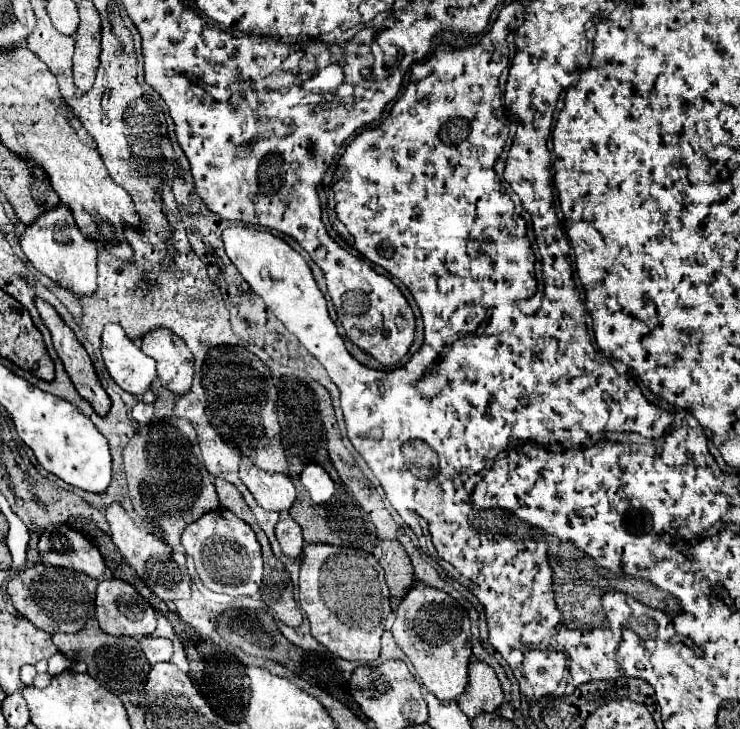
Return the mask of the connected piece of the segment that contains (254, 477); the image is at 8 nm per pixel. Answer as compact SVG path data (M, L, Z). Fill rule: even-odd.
M243 457L239 463L239 477L255 501L267 511L289 511L295 501L295 487L287 473L263 471Z

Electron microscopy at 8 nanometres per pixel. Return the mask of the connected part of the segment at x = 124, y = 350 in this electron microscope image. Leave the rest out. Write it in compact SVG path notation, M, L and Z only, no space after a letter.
M105 325L101 333L101 355L113 381L131 395L143 395L155 379L155 361L125 337L119 325Z

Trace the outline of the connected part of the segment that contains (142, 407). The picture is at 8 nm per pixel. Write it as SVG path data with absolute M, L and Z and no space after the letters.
M139 399L139 403L131 409L131 417L137 421L137 423L149 423L153 419L153 405L147 405Z

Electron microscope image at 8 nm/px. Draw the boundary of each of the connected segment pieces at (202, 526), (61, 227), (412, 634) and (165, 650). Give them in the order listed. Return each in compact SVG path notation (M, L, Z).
M215 509L199 517L197 521L189 523L183 531L181 545L185 553L193 559L199 579L203 585L215 593L225 593L231 597L251 597L259 591L261 575L263 575L263 559L261 559L261 547L255 539L253 529L245 525L237 515Z
M57 203L53 209L45 211L27 225L19 237L19 245L37 271L51 277L71 293L81 297L97 289L97 245L79 231L65 203Z
M415 581L399 603L395 623L391 627L395 643L413 663L421 683L441 701L455 699L465 691L467 667L471 661L471 623L467 613L451 601L453 599L445 591L425 585L423 581Z
M157 613L157 626L155 631L139 641L141 651L145 653L145 657L147 657L147 661L149 661L151 665L155 665L155 663L159 663L159 661L169 661L171 655L173 655L173 645L171 645L171 641L161 635L161 629L159 629L159 617L165 616Z

